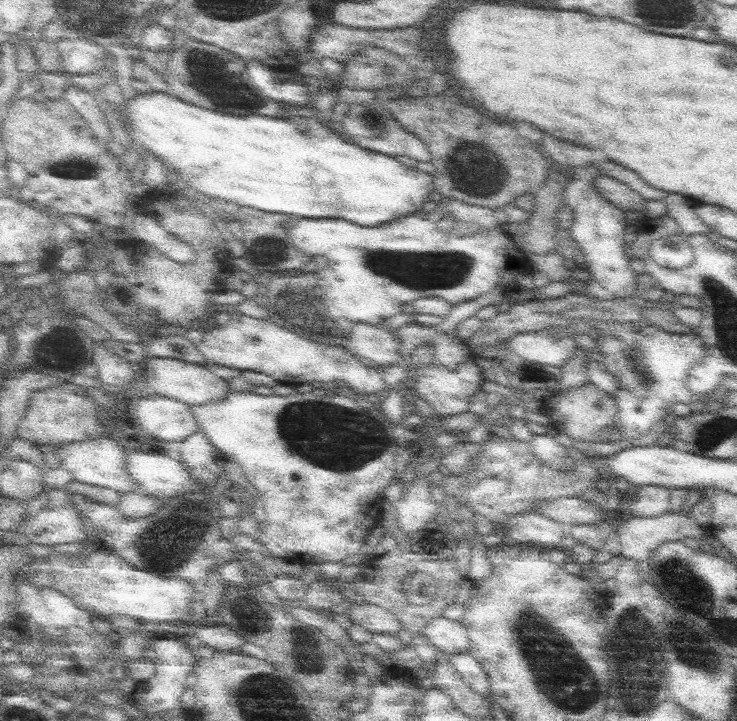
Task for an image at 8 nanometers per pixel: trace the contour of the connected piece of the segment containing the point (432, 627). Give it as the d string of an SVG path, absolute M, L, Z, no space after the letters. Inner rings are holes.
M444 615L428 622L419 637L428 640L439 653L454 656L469 652L467 628L460 621L450 620Z

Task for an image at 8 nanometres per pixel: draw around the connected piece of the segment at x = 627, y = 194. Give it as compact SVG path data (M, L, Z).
M601 173L596 179L595 185L597 189L610 201L626 212L631 210L634 212L640 212L645 210L646 200L634 192L628 184L622 184L614 178L608 178L608 175Z

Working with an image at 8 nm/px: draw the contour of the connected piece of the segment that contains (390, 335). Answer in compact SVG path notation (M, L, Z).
M357 324L348 334L349 343L354 344L352 352L356 357L366 358L378 366L389 367L400 360L400 339L398 330L386 329L381 325Z

